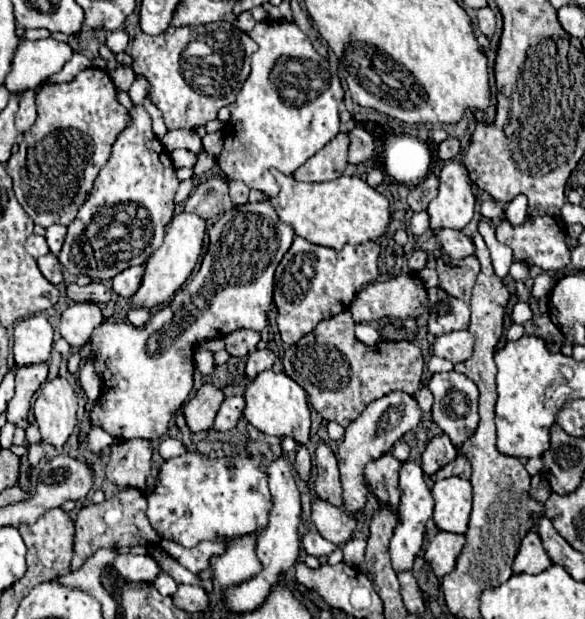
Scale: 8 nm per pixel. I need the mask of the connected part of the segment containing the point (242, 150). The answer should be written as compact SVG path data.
M263 20L257 22L249 36L257 42L257 52L251 56L251 74L243 84L241 92L235 100L235 116L233 104L231 120L225 128L223 140L225 146L221 154L215 156L219 168L229 180L241 180L249 188L261 190L265 196L277 194L277 184L271 174L271 168L293 174L299 166L303 166L313 154L317 154L329 140L339 134L339 104L343 102L343 88L339 78L329 70L329 62L315 52L307 34L293 22L277 22L277 20Z

